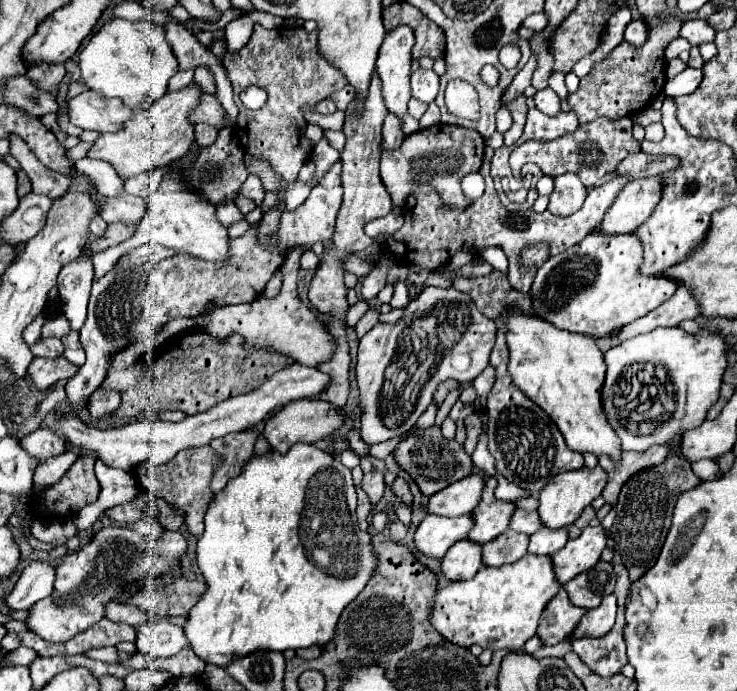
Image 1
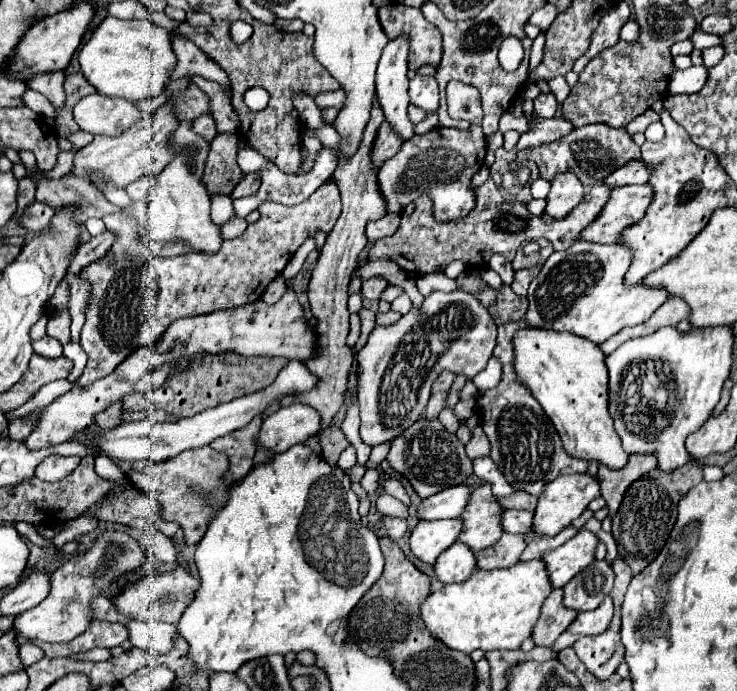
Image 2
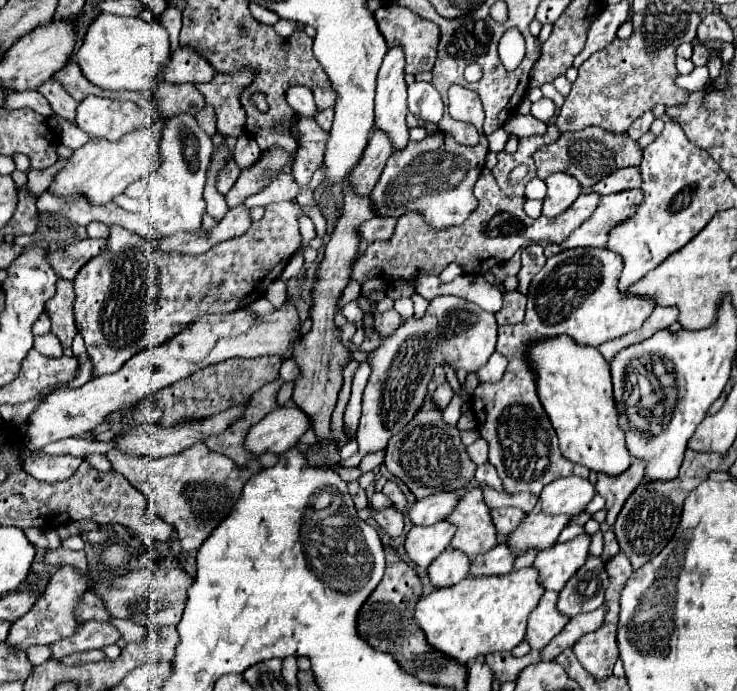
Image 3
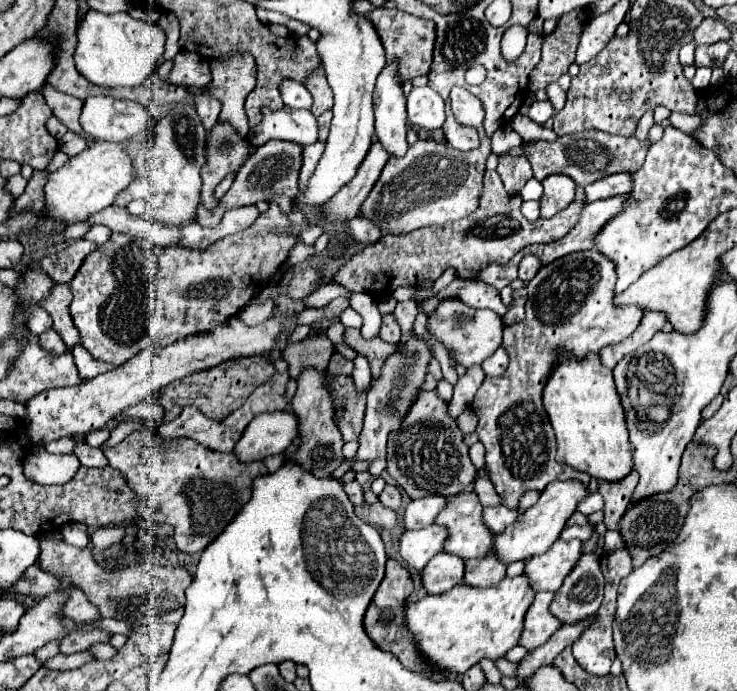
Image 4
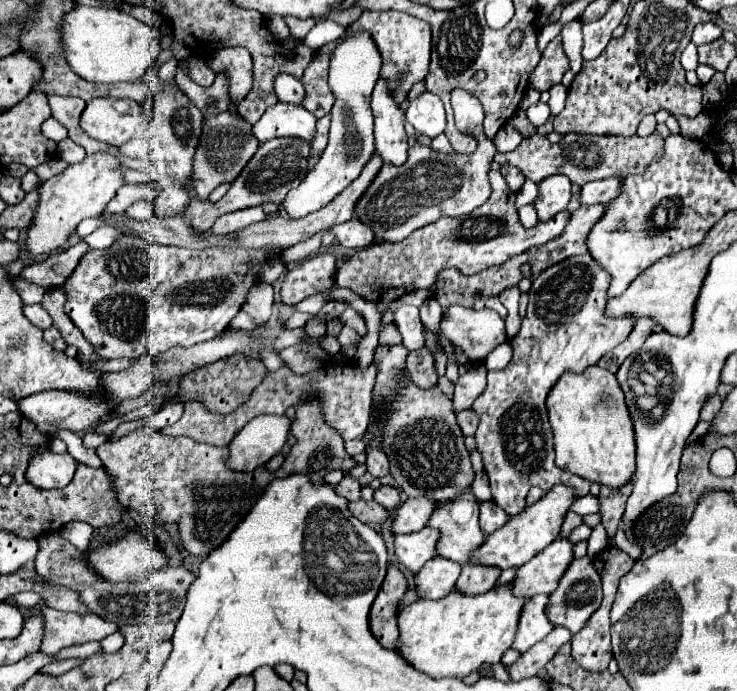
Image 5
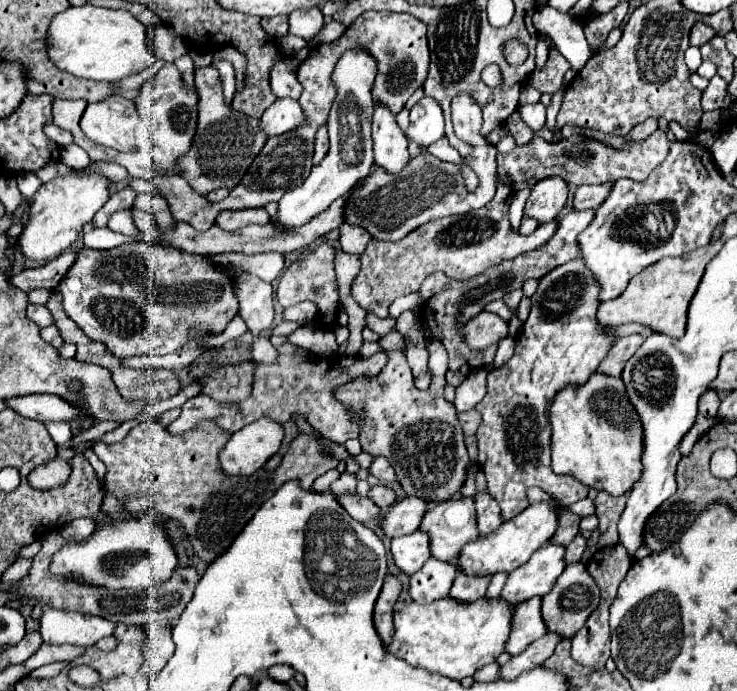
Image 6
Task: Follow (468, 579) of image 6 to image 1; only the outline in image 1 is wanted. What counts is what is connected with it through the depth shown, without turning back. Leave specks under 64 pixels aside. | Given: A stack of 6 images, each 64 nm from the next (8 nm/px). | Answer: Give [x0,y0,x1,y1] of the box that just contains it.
[482,530,528,566]

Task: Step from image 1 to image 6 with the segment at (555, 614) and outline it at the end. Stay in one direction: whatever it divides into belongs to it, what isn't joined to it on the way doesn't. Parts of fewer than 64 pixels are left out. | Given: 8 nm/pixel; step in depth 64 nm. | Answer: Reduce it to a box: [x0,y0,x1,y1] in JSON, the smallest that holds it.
[506,596,548,654]

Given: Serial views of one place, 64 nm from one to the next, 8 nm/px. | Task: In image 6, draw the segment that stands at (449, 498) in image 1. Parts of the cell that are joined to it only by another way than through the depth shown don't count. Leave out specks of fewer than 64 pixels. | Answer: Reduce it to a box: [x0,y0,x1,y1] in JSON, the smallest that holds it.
[382,496,428,538]

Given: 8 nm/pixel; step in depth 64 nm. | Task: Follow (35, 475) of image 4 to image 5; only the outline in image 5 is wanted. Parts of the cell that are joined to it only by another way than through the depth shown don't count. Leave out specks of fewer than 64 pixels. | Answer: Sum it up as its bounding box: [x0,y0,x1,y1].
[26,452,78,488]

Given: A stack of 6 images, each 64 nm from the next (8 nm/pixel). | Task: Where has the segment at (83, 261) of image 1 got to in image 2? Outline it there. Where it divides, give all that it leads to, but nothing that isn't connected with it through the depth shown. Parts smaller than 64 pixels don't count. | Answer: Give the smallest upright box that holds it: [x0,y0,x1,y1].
[64,272,88,343]

